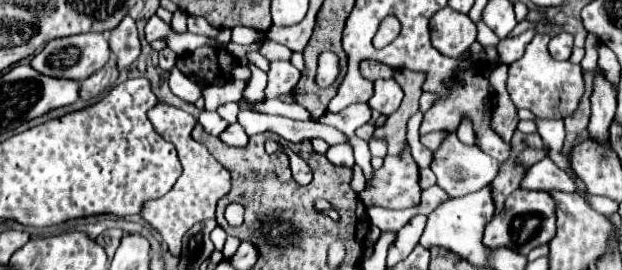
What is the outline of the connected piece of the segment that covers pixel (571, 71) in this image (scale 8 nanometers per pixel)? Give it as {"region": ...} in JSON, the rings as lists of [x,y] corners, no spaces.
{"region":[[[537,34],[527,44],[523,58],[509,66],[507,91],[518,109],[529,109],[540,119],[549,116],[551,120],[563,120],[577,110],[579,100],[585,92],[585,82],[583,82],[581,66],[553,60],[547,50],[547,44],[549,44],[549,34]]]}

